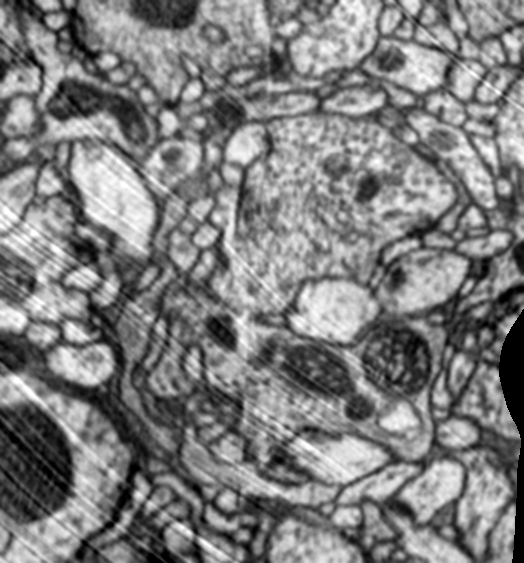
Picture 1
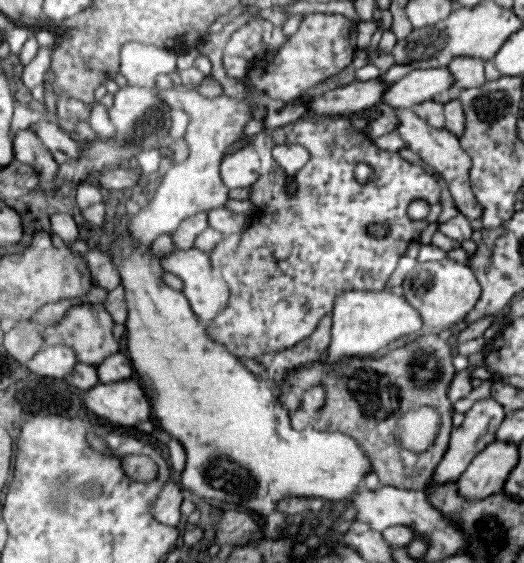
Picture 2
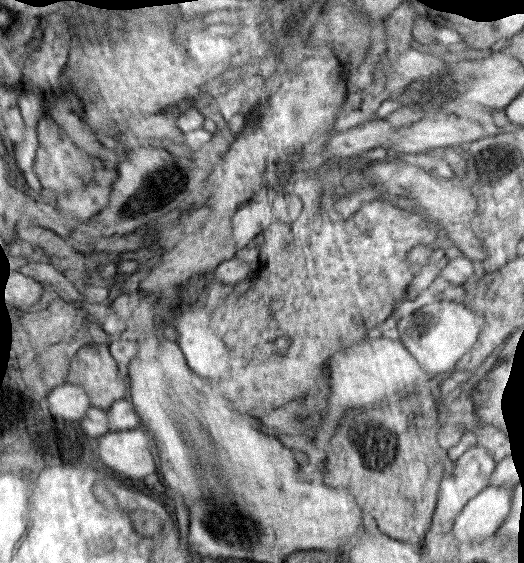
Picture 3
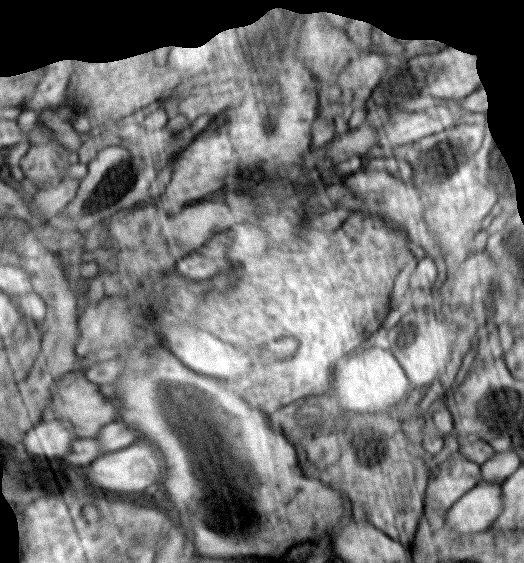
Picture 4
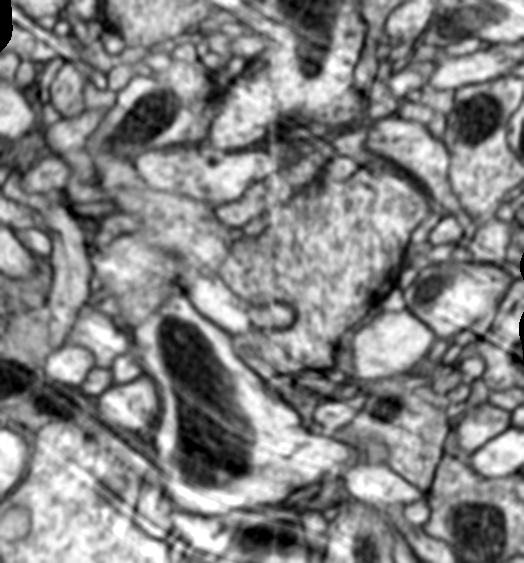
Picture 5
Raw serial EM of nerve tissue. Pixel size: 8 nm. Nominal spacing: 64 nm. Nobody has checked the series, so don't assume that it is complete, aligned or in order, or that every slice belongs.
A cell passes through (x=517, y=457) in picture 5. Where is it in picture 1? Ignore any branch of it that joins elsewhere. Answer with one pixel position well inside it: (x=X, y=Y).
(x=441, y=482)

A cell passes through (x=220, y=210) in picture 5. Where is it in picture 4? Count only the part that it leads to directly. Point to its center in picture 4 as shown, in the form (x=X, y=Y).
(x=195, y=266)

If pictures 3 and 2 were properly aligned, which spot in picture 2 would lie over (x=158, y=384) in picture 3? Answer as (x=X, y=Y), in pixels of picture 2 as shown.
(x=160, y=333)

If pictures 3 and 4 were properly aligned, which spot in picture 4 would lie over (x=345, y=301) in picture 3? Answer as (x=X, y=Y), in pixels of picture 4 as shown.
(x=346, y=308)

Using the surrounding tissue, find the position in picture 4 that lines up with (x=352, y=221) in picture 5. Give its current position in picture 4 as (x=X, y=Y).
(x=344, y=271)

